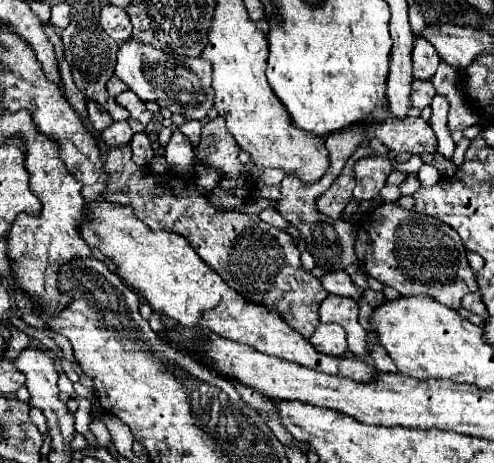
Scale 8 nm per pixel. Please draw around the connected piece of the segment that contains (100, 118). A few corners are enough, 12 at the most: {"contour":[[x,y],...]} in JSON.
{"contour":[[86,99],[88,119],[96,131],[114,123],[96,101]]}

